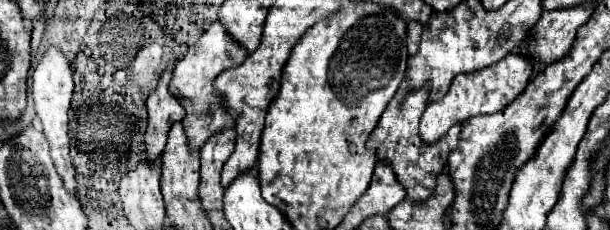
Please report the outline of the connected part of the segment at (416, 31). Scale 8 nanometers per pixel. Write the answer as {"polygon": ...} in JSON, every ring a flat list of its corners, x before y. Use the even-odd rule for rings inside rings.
{"polygon":[[418,21,408,22,408,31,406,38,406,47,410,56,415,55,419,50,419,44,421,40,421,34,425,28,425,25]]}

